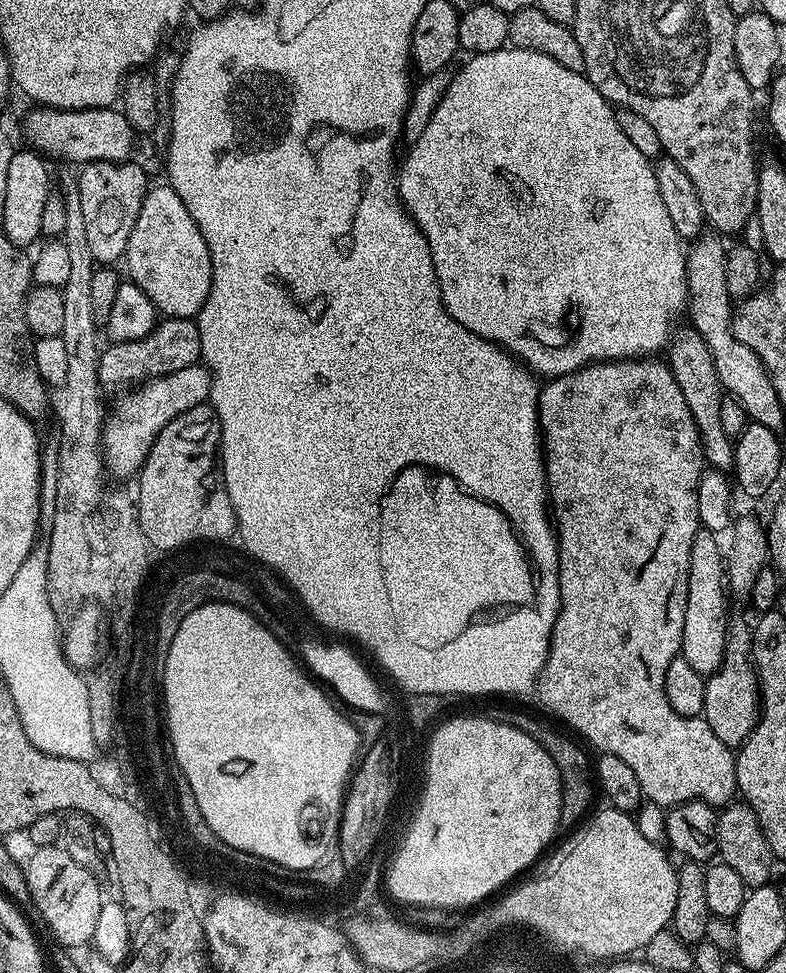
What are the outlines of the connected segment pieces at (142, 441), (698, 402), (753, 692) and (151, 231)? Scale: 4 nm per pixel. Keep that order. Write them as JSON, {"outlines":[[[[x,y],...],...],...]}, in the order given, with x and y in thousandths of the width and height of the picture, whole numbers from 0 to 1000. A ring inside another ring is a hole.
{"outlines":[[[[258,373],[243,374],[240,378],[221,380],[221,384],[204,386],[174,398],[148,420],[136,424],[130,437],[130,470],[134,482],[142,485],[149,494],[162,489],[172,490],[186,475],[201,446],[229,423],[261,414],[270,400],[271,385]]],[[[861,340],[856,344],[847,373],[863,393],[863,401],[868,401],[868,406],[873,409],[873,417],[878,417],[878,425],[883,430],[883,438],[891,447],[891,457],[896,464],[897,474],[907,482],[926,483],[931,479],[934,452],[924,446],[924,442],[919,442],[919,417],[924,404],[913,393],[913,380],[908,380],[908,368],[903,368],[903,360],[898,351],[885,340],[874,340]]],[[[927,636],[924,664],[912,691],[905,692],[896,701],[897,742],[933,771],[959,750],[967,736],[967,701],[962,697],[962,679],[957,676],[957,645],[947,637]]],[[[216,191],[190,192],[183,200],[176,228],[163,246],[163,280],[167,291],[174,292],[191,306],[200,320],[211,327],[242,329],[253,325],[270,293],[270,270],[262,245],[242,224],[242,216]]]]}

